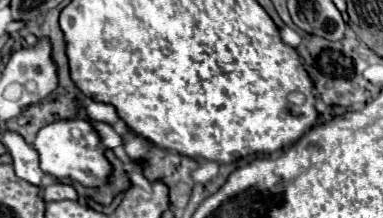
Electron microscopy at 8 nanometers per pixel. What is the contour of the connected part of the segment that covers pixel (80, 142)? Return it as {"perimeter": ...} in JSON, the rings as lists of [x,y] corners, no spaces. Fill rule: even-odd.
{"perimeter":[[[66,119],[66,121],[56,121],[50,123],[46,127],[40,129],[36,141],[32,143],[32,147],[36,149],[36,153],[40,155],[40,169],[56,179],[72,179],[72,181],[80,181],[86,187],[96,187],[102,185],[108,177],[108,173],[112,171],[108,159],[104,157],[104,151],[98,147],[100,139],[94,131],[94,127],[82,119]],[[78,127],[80,133],[78,137],[72,133],[72,129]]]}

